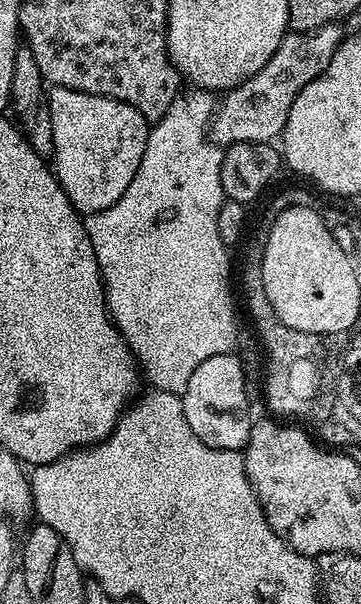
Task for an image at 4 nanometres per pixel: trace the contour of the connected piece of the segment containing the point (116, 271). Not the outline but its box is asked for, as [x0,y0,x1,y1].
[84,87,237,393]

